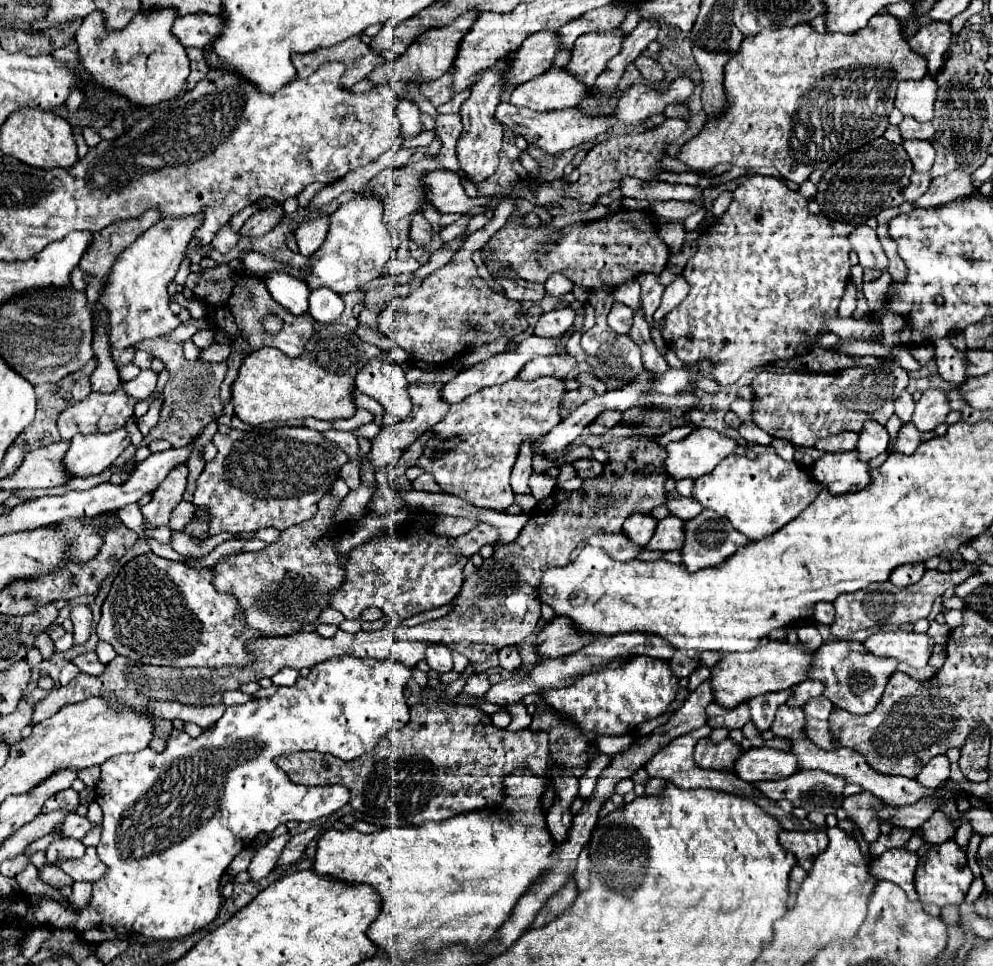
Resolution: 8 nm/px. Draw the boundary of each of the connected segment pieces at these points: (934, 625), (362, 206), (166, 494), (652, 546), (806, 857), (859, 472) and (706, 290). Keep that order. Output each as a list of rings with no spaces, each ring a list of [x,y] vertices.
[[[937,621],[930,622],[930,627],[927,634],[931,636],[935,643],[945,644],[947,642],[947,635],[950,632],[950,628],[947,624],[939,624]]]
[[[357,192],[353,200],[341,204],[341,208],[333,212],[329,220],[331,224],[327,238],[319,250],[311,254],[309,266],[305,268],[305,282],[309,290],[329,288],[337,294],[345,294],[359,290],[361,284],[367,284],[373,278],[379,278],[383,266],[395,252],[393,246],[399,244],[399,238],[383,224],[383,204],[373,196]]]
[[[181,464],[161,482],[161,486],[153,492],[151,502],[141,508],[141,514],[147,524],[151,524],[151,526],[167,526],[169,524],[173,508],[183,498],[187,474],[189,474],[187,466]]]
[[[667,516],[659,520],[655,534],[645,546],[645,550],[669,552],[669,550],[681,550],[681,546],[683,546],[683,520],[675,516]]]
[[[783,830],[779,834],[781,846],[795,854],[797,864],[803,870],[811,870],[817,854],[821,854],[827,848],[827,834],[825,830],[811,830],[811,832],[787,832]]]
[[[857,452],[823,454],[811,468],[813,478],[821,482],[831,494],[847,494],[867,486],[869,466],[857,458]]]
[[[761,174],[751,176],[749,180],[745,180],[733,192],[733,200],[731,200],[727,212],[719,220],[715,220],[695,240],[697,252],[689,258],[689,262],[685,266],[685,272],[683,272],[683,276],[685,276],[685,280],[689,284],[687,298],[663,318],[661,336],[663,336],[665,344],[679,356],[681,362],[689,364],[689,362],[699,362],[699,360],[709,358],[709,362],[713,362],[713,372],[709,374],[709,378],[715,380],[717,384],[735,384],[741,374],[745,374],[745,372],[749,372],[753,368],[765,366],[771,360],[791,360],[795,356],[807,354],[805,342],[807,340],[815,342],[817,334],[823,334],[823,332],[833,332],[833,334],[837,334],[841,338],[855,338],[855,340],[869,340],[869,342],[879,342],[881,340],[881,328],[875,322],[870,322],[869,320],[853,320],[853,318],[841,318],[839,316],[839,302],[841,302],[843,290],[845,290],[847,280],[849,280],[849,270],[851,270],[851,262],[849,262],[849,252],[851,252],[849,234],[855,230],[855,226],[853,224],[845,224],[845,222],[833,222],[833,220],[825,218],[823,214],[817,214],[817,216],[815,214],[809,214],[807,204],[809,204],[807,198],[803,198],[799,192],[791,192],[779,178],[761,176]]]

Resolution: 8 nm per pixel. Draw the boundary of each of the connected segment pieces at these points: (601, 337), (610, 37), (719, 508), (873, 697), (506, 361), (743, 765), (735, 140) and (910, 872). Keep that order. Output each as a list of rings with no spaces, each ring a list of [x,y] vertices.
[[[613,290],[591,292],[589,302],[595,308],[595,326],[591,330],[587,330],[581,338],[581,348],[585,350],[587,364],[591,366],[589,376],[593,376],[605,384],[615,384],[615,388],[621,388],[621,386],[625,386],[625,382],[629,382],[629,378],[637,378],[637,374],[641,374],[641,370],[643,370],[639,346],[635,342],[631,342],[629,336],[621,336],[607,326],[607,314],[613,306]]]
[[[619,28],[605,34],[583,34],[575,42],[565,70],[579,78],[589,90],[595,78],[605,70],[607,62],[619,54],[623,40],[625,36]]]
[[[761,452],[755,460],[731,454],[713,472],[695,480],[691,498],[727,518],[749,540],[761,540],[795,520],[817,498],[819,490],[821,486],[797,462],[785,462],[775,452]]]
[[[827,642],[817,650],[817,662],[813,664],[813,674],[809,674],[811,680],[821,680],[825,684],[823,696],[829,698],[837,708],[843,708],[851,714],[869,714],[883,690],[887,680],[897,668],[897,660],[891,658],[877,658],[865,650],[861,642]]]
[[[531,334],[529,338],[525,338],[517,350],[513,352],[503,352],[503,354],[495,354],[491,356],[489,360],[481,362],[481,364],[475,364],[473,368],[467,368],[463,372],[459,372],[453,380],[449,380],[443,388],[441,388],[441,398],[449,404],[455,404],[455,402],[461,402],[465,400],[467,396],[487,388],[487,386],[497,386],[497,384],[505,384],[509,382],[511,378],[515,378],[519,374],[519,370],[529,362],[533,360],[535,356],[549,356],[549,354],[555,354],[557,350],[557,344],[551,340],[551,338],[537,338],[535,334]]]
[[[751,748],[735,762],[735,774],[745,782],[779,780],[799,770],[797,758],[791,752],[771,748]]]
[[[879,14],[879,16],[873,16],[869,20],[869,26],[857,34],[833,34],[833,32],[827,32],[827,34],[817,34],[809,24],[797,24],[793,28],[781,28],[779,32],[775,30],[761,30],[759,34],[751,36],[751,38],[745,38],[743,44],[741,44],[741,50],[725,64],[725,98],[729,98],[729,106],[725,110],[725,118],[717,118],[717,122],[709,122],[707,118],[707,124],[703,126],[703,130],[689,142],[685,142],[679,152],[677,152],[677,160],[685,164],[685,168],[689,172],[695,172],[695,174],[705,174],[705,172],[711,172],[715,170],[717,164],[733,164],[733,166],[743,166],[745,169],[761,168],[775,166],[783,178],[795,182],[795,184],[803,184],[811,172],[815,170],[821,170],[825,172],[829,166],[833,166],[833,162],[841,160],[847,152],[855,150],[857,146],[863,146],[865,142],[871,142],[879,136],[883,136],[883,132],[887,130],[887,118],[893,110],[893,98],[895,98],[895,90],[897,90],[897,82],[899,80],[921,80],[923,76],[927,74],[927,64],[925,64],[925,58],[923,56],[917,56],[909,46],[907,46],[907,40],[903,38],[901,34],[901,24],[895,16],[891,14]]]
[[[895,848],[879,858],[873,860],[873,876],[877,880],[889,880],[895,882],[905,890],[909,900],[917,900],[917,892],[913,886],[913,876],[917,868],[917,854],[907,852],[905,848]]]

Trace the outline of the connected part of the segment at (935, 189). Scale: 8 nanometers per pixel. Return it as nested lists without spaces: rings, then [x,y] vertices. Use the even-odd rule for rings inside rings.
[[[953,170],[947,176],[933,178],[929,190],[921,198],[917,198],[913,202],[913,206],[915,208],[935,208],[935,206],[951,202],[951,200],[967,198],[973,192],[975,192],[975,188],[971,184],[971,174],[967,174],[963,170]]]

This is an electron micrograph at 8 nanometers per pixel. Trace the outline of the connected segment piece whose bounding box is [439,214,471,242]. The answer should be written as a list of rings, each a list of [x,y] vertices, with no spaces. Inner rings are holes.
[[[465,214],[465,216],[459,216],[459,220],[457,222],[453,222],[453,224],[449,224],[449,226],[445,226],[441,232],[439,232],[439,238],[441,238],[441,242],[449,242],[449,240],[453,240],[453,238],[457,238],[457,236],[461,236],[463,232],[465,232],[465,226],[463,224],[467,224],[469,222],[469,214]]]

